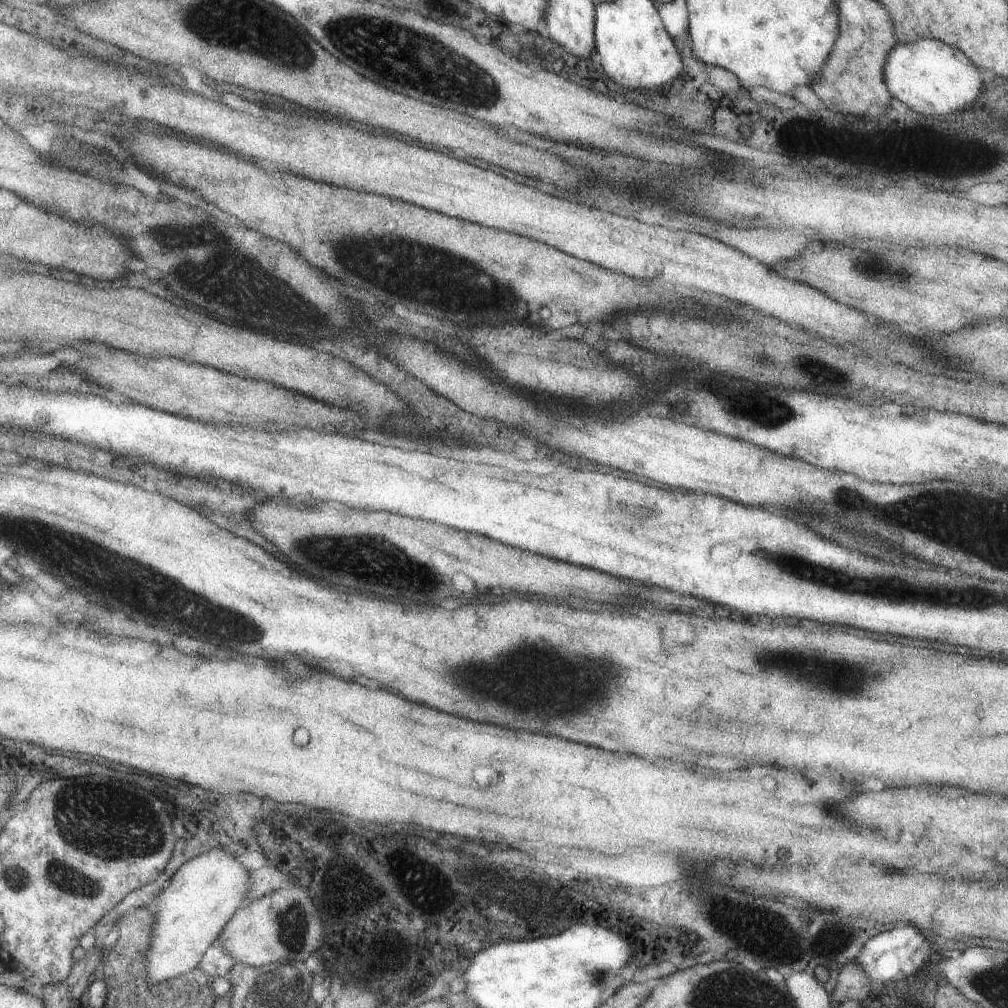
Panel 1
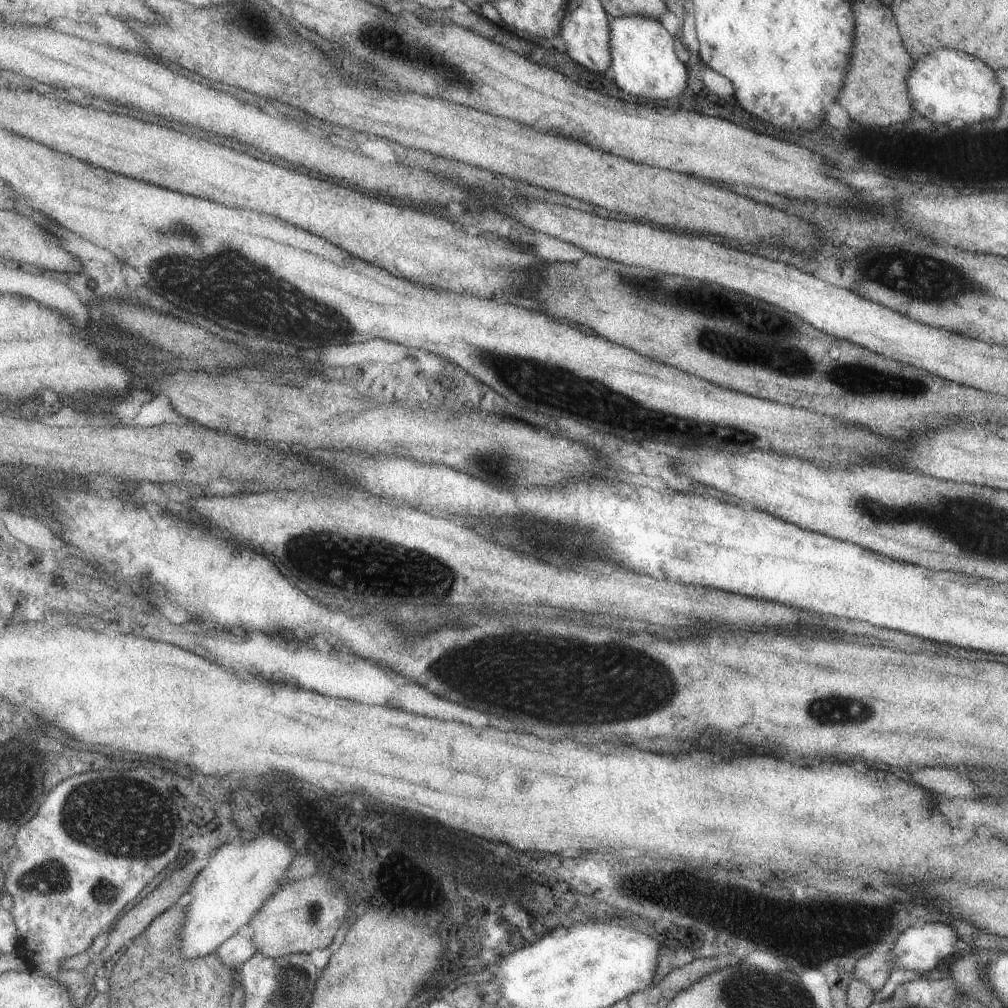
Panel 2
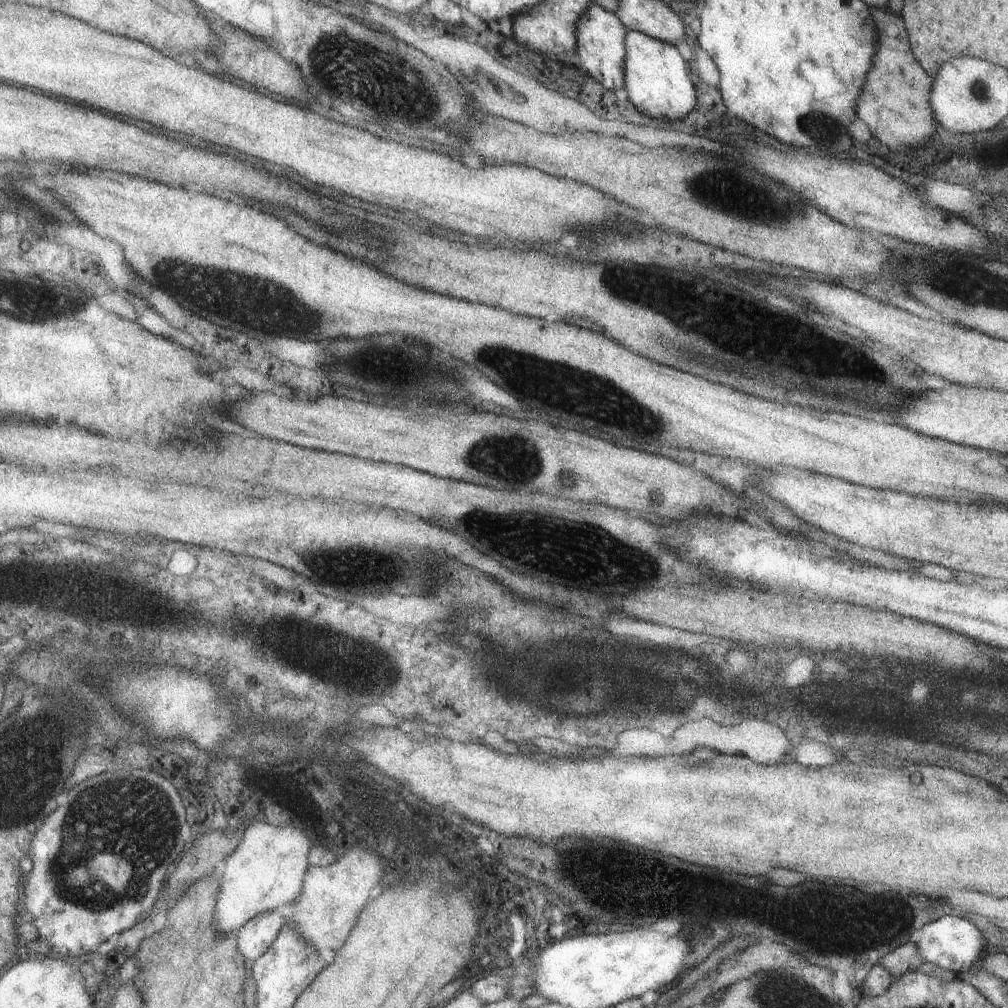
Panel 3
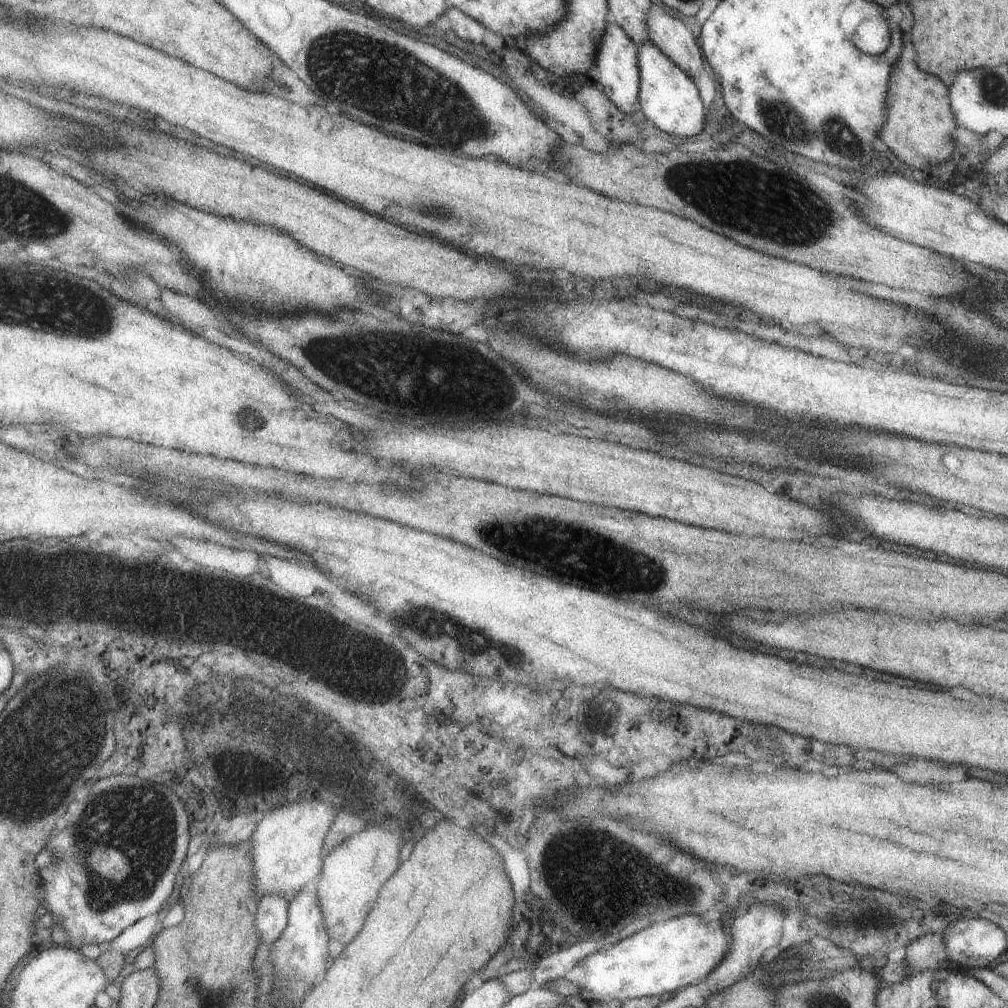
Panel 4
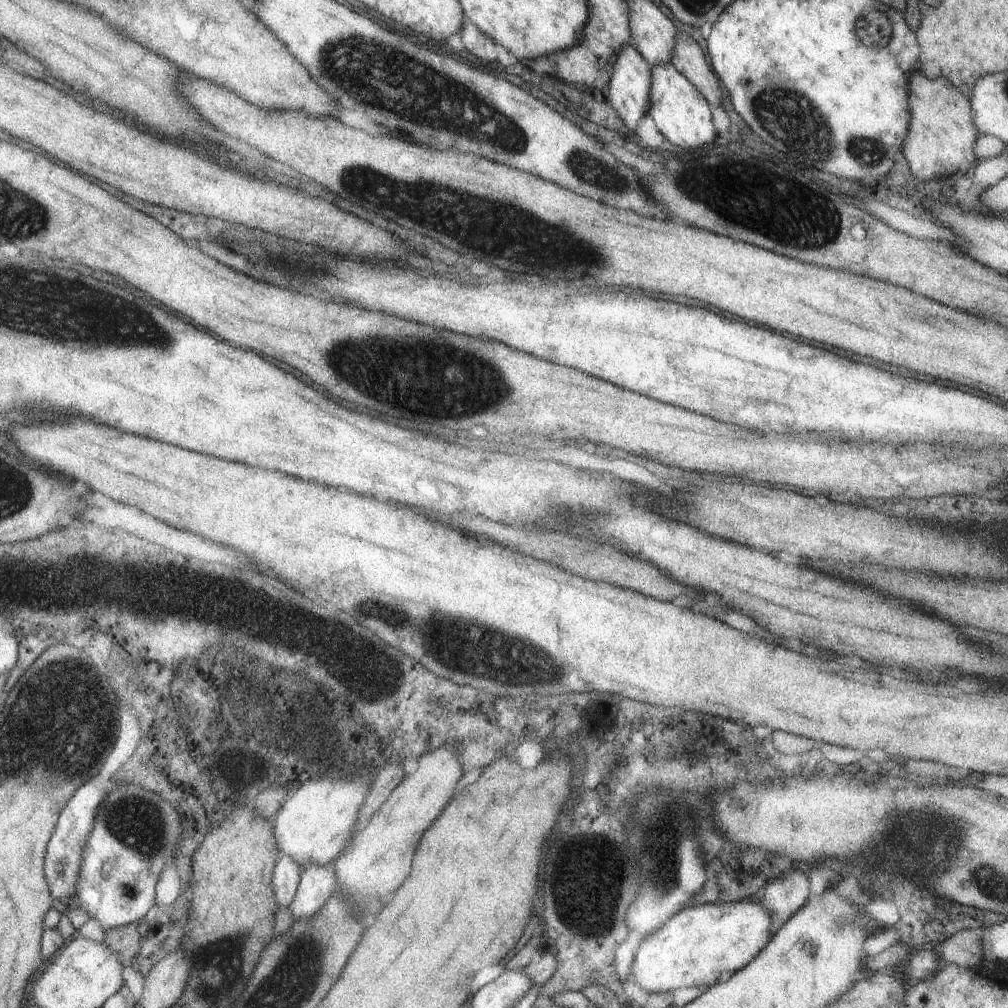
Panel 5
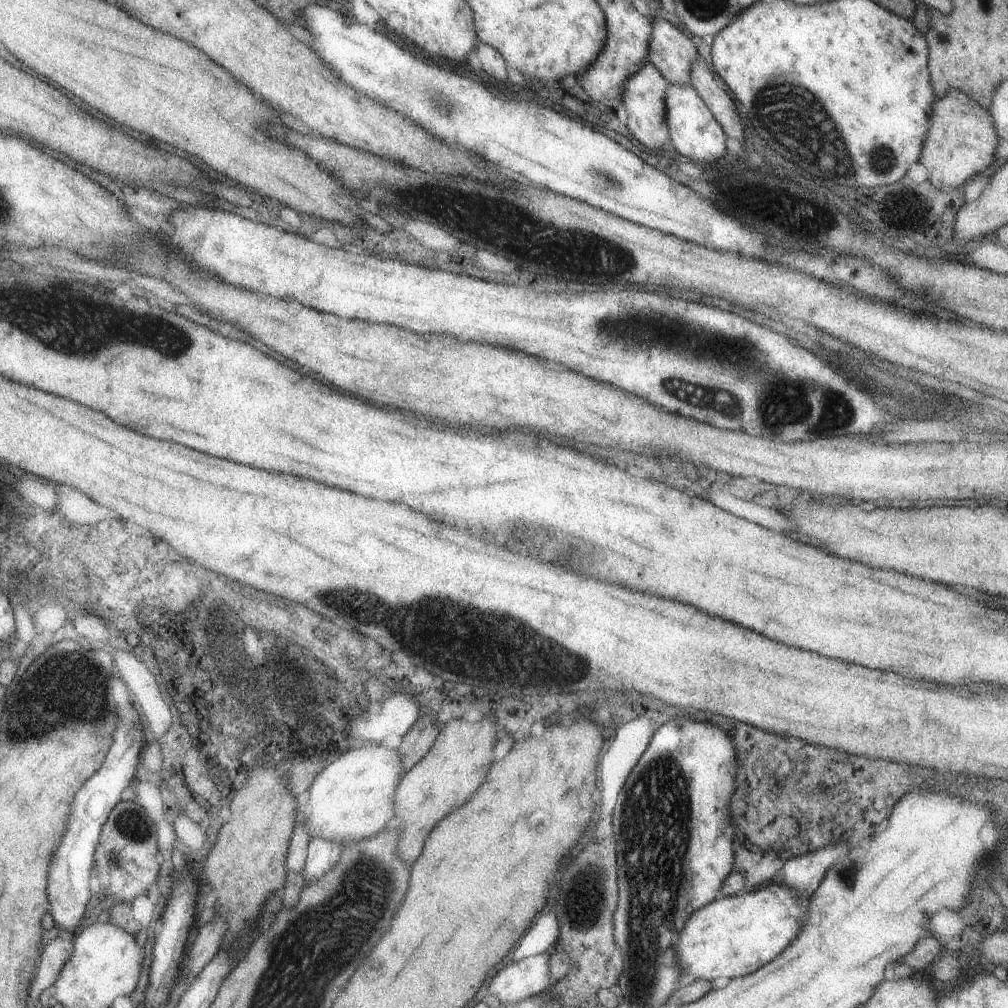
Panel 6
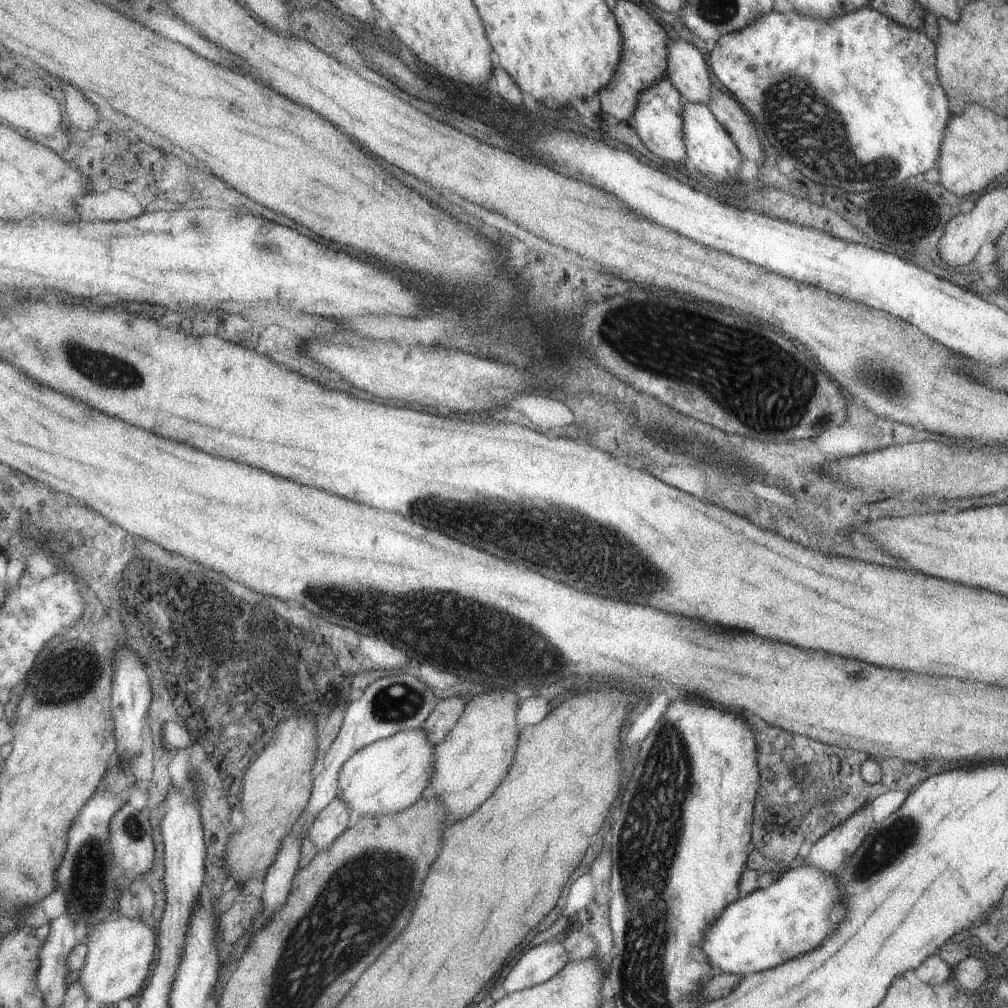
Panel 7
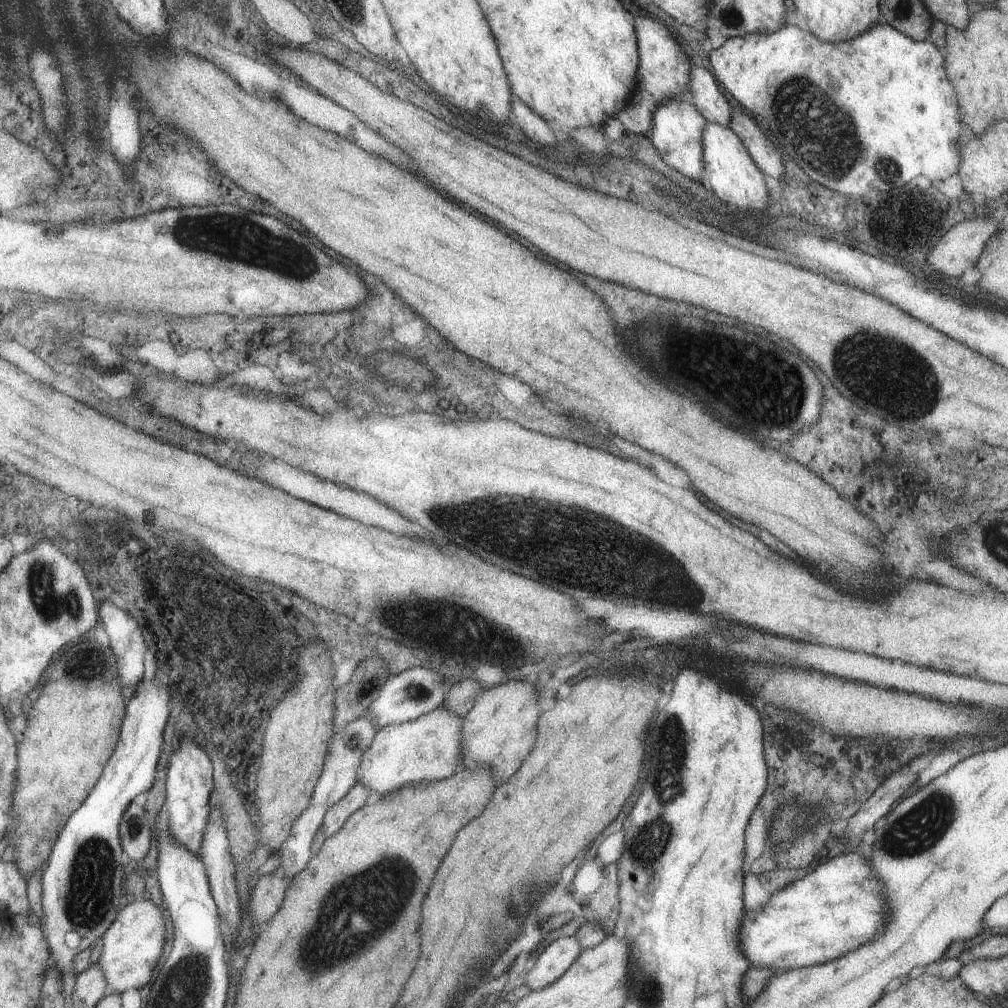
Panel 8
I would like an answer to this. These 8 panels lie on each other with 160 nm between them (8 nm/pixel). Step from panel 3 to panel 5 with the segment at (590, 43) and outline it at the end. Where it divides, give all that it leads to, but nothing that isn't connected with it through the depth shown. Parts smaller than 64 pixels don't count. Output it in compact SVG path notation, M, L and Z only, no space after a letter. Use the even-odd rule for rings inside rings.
M629 44L622 46L612 66L604 91L605 98L615 109L623 124L635 133L638 120L648 114L650 107L651 65Z

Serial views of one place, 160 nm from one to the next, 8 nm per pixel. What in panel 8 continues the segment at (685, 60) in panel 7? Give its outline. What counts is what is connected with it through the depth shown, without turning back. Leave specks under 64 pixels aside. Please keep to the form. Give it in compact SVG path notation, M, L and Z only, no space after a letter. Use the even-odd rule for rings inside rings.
M690 63L690 87L686 93L675 98L695 106L707 123L727 127L732 117L732 108L721 94L716 78L702 66Z

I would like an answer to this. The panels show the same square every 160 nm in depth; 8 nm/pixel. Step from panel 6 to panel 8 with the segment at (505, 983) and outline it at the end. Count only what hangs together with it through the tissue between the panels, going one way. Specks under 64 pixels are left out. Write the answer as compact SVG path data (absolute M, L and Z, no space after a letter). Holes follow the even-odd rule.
M574 936L553 940L544 952L528 964L523 986L531 991L539 991L555 982L582 950Z

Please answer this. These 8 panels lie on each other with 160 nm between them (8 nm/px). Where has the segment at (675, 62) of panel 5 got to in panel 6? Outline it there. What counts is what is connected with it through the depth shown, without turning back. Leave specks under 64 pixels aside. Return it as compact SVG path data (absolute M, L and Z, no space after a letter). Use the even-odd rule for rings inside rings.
M697 54L690 66L690 85L703 99L726 136L737 142L743 142L743 123L735 104L731 96L727 96L727 92L719 87L715 74L711 73L709 68L711 66L707 66Z

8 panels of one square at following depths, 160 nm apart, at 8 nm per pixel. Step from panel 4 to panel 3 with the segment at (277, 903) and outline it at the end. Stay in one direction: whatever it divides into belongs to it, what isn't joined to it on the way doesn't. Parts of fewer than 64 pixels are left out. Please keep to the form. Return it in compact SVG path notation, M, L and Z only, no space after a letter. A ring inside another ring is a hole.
M275 910L252 916L236 932L239 952L249 962L259 958L275 940L283 925L284 916Z

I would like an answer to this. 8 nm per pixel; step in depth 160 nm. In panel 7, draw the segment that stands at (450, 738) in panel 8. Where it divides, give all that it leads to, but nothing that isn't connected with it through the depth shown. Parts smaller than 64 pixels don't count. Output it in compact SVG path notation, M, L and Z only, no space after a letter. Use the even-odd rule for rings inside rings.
M418 729L399 731L365 745L352 754L339 769L338 794L359 817L376 817L407 808L427 792L434 771L434 744L426 732Z

